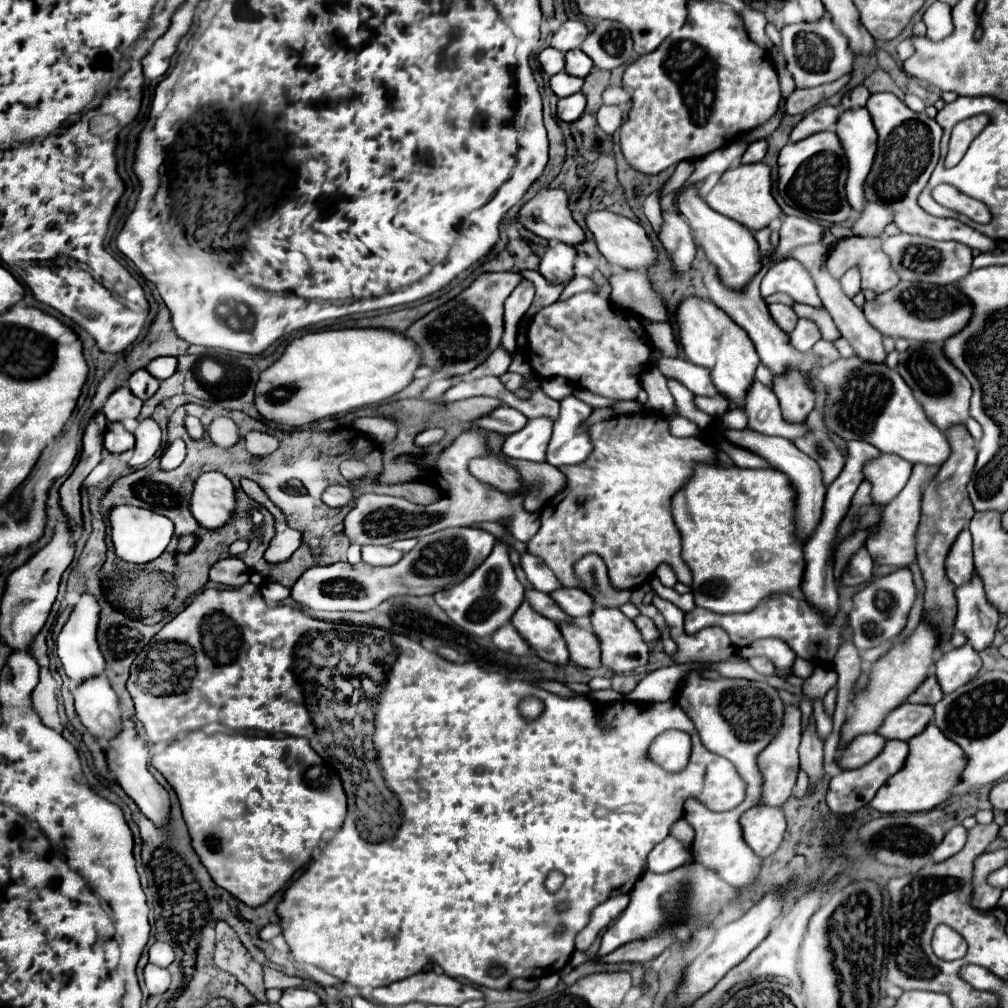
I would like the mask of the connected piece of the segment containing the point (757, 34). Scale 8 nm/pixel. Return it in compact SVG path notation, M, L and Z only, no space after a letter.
M750 9L750 13L746 11L746 15L744 15L744 21L746 21L746 33L748 33L748 37L756 43L756 45L760 45L762 49L772 49L772 41L766 37L766 33L764 33L764 27L766 27L766 17L760 13L760 11L752 11Z

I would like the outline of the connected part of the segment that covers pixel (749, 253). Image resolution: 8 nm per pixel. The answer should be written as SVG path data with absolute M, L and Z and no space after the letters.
M684 187L678 193L676 207L686 217L688 225L692 229L692 235L704 249L708 261L718 269L722 283L732 289L746 287L750 283L750 279L754 279L754 275L762 269L760 267L760 249L758 249L754 235L744 225L736 223L734 219L724 217L724 215L716 213L714 209L710 209L706 205L706 201L698 195L696 187Z

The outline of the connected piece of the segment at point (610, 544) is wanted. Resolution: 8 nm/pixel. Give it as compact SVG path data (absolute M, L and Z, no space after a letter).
M656 413L618 415L608 421L596 423L592 425L592 443L596 451L592 451L592 455L584 463L560 469L568 477L568 483L556 497L544 503L540 511L542 527L534 535L534 539L530 539L528 551L542 557L544 563L554 571L558 581L564 583L564 587L580 587L580 581L574 573L574 563L588 553L596 553L604 559L610 585L616 591L633 590L642 586L642 577L637 575L642 574L645 583L649 576L653 576L660 563L670 563L680 583L692 583L692 571L686 567L680 555L682 541L672 517L670 503L674 493L678 493L690 481L694 469L700 463L718 465L720 461L718 449L712 443L706 443L702 437L674 437L668 425L670 423Z

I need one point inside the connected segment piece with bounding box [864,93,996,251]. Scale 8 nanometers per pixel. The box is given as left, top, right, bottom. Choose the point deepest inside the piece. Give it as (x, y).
(908, 142)

